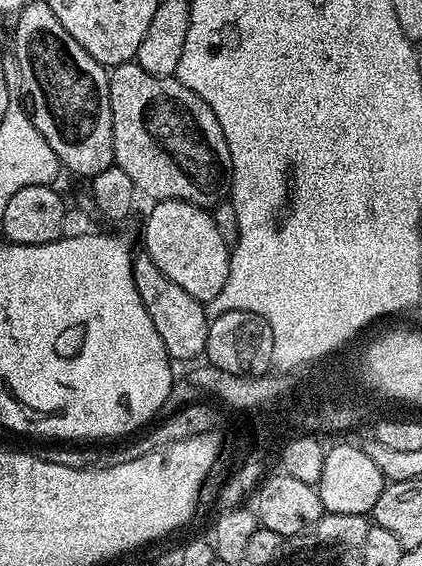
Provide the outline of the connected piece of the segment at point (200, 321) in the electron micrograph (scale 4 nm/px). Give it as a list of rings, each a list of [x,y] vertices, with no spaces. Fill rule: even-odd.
[[[145,252],[134,255],[131,263],[133,268],[133,284],[141,296],[141,304],[145,304],[145,312],[149,312],[149,320],[153,320],[153,328],[157,328],[157,336],[161,336],[161,344],[165,344],[165,352],[176,363],[194,363],[202,359],[207,352],[209,340],[209,324],[206,305],[197,301],[185,288],[173,284],[157,264]],[[194,358],[199,358],[195,359]]]

